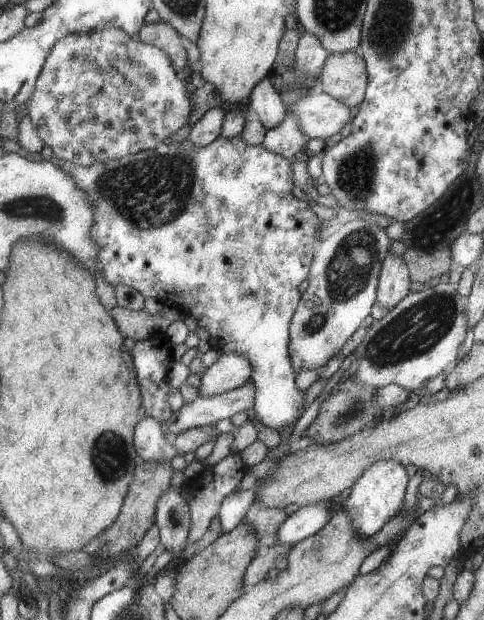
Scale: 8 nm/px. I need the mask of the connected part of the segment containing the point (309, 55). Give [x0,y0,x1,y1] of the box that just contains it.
[294,34,328,79]

